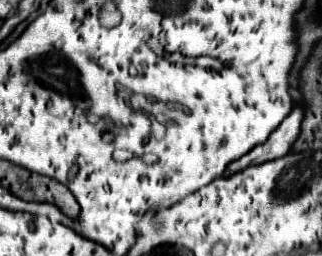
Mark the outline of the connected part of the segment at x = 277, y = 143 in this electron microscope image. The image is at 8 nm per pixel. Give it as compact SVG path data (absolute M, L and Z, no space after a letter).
M295 107L283 121L281 125L269 135L269 139L257 147L253 147L247 155L243 155L241 159L229 163L229 167L225 169L223 177L229 177L231 173L237 173L237 171L243 171L245 167L251 167L251 165L261 165L265 161L271 161L271 159L277 159L277 157L283 157L291 145L295 143L297 135L299 135L299 123L303 119L303 111L299 107Z

